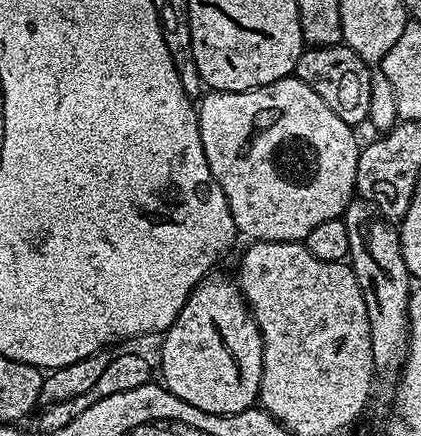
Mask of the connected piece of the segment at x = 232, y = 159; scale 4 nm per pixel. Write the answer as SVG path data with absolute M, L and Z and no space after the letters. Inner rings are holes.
M280 79L250 91L210 90L200 96L197 120L207 165L211 165L223 197L227 197L231 217L246 240L302 242L315 225L342 218L353 202L361 152L356 130L343 117L331 113L327 101L302 79Z

